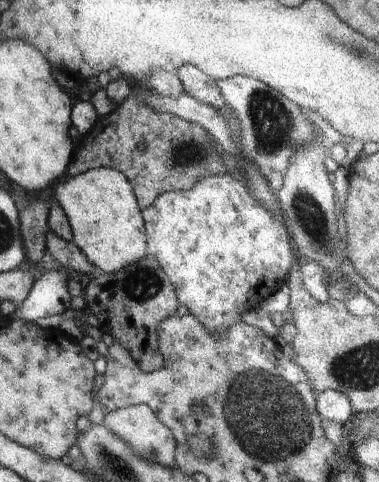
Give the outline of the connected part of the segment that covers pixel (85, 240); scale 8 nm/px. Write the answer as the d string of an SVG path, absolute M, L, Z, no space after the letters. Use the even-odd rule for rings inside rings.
M98 167L86 174L80 174L72 180L64 180L56 186L55 198L64 210L73 230L73 243L87 256L88 262L93 264L97 273L116 273L132 262L138 262L146 256L146 236L142 228L142 214L133 191L133 184L119 170L110 167Z

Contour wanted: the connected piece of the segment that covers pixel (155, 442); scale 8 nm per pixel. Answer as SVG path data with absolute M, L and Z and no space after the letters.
M132 405L109 411L103 420L104 428L118 436L120 422L120 440L128 444L136 454L146 454L154 450L154 460L162 466L176 466L174 448L176 442L172 431L164 426L148 405Z

